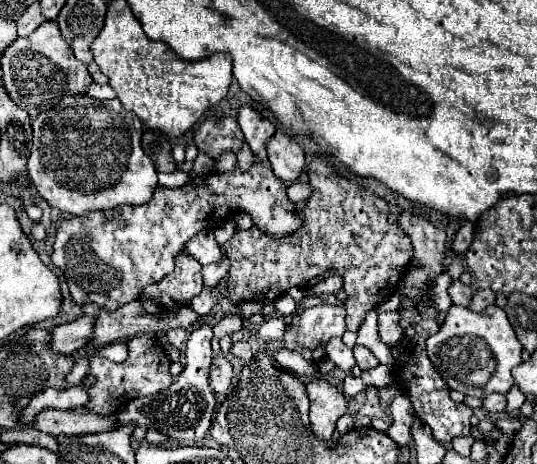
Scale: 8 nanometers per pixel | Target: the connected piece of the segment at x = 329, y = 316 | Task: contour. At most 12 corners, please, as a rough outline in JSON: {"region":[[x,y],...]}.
{"region":[[308,306],[282,338],[266,340],[268,356],[296,350],[320,362],[330,338],[346,332],[344,306]]}

